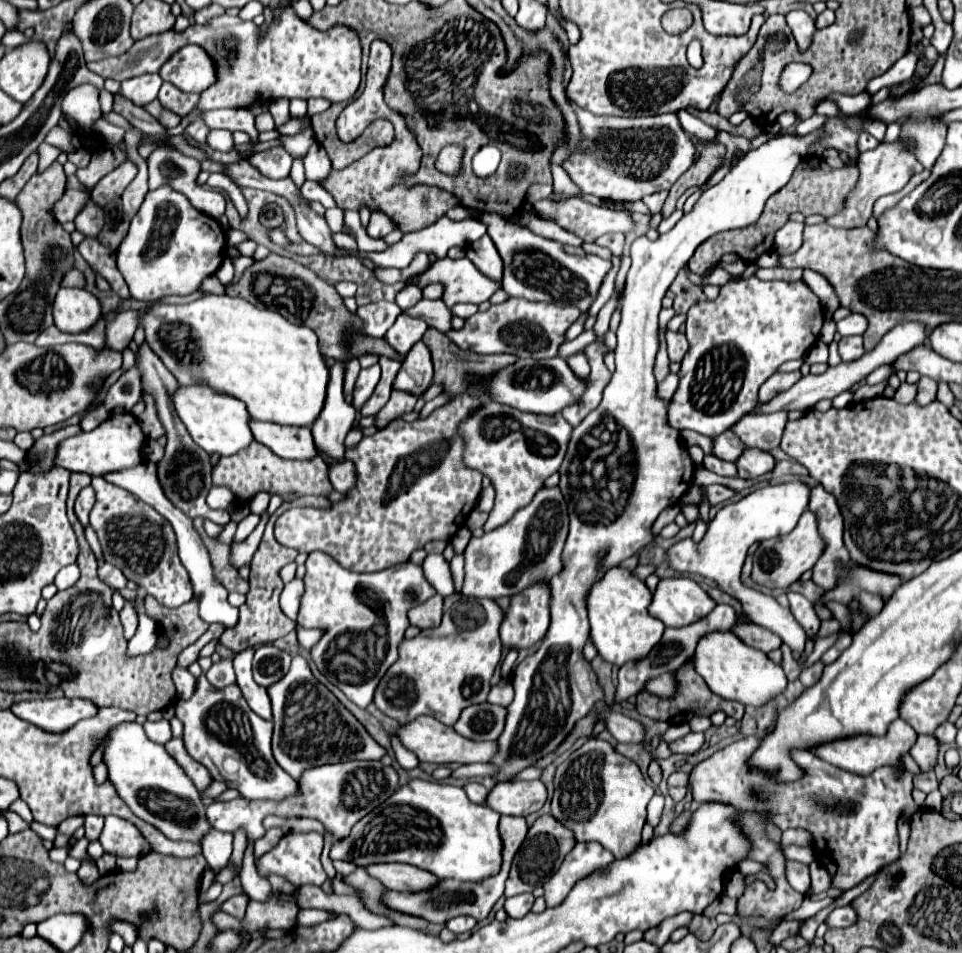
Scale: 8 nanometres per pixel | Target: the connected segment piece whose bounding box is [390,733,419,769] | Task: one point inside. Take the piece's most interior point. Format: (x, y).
(406, 759)

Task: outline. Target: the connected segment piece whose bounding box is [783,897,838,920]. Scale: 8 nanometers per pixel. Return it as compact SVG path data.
M824 897L824 899L818 899L818 901L814 901L814 899L804 899L802 907L800 907L798 911L786 915L783 920L806 920L808 917L814 917L818 911L830 907L836 899L838 899L838 897Z

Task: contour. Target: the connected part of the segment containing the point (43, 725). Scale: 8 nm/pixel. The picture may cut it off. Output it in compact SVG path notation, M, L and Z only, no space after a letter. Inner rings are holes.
M38 699L12 705L16 717L40 727L46 733L64 733L82 719L90 719L98 713L98 707L90 699Z

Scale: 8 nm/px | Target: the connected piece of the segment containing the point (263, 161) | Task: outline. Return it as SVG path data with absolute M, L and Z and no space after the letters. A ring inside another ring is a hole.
M274 147L274 149L268 149L268 151L252 153L246 161L252 167L256 167L268 179L286 179L286 177L290 177L292 157L282 147Z

